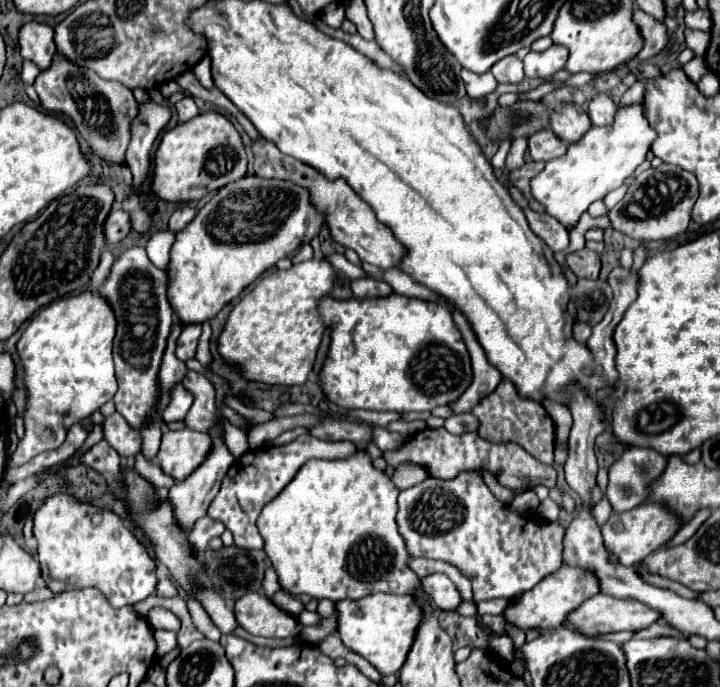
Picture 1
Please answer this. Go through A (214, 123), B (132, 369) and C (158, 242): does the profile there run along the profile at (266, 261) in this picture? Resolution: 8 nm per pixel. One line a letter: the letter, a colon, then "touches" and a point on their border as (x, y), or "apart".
A: touches (230, 183)
B: touches (167, 298)
C: touches (170, 251)

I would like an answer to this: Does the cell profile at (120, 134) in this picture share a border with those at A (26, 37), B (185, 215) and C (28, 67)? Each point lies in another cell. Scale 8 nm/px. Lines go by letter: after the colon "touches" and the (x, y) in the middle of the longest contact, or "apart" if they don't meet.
A: touches (50, 63)
B: apart
C: touches (35, 78)

